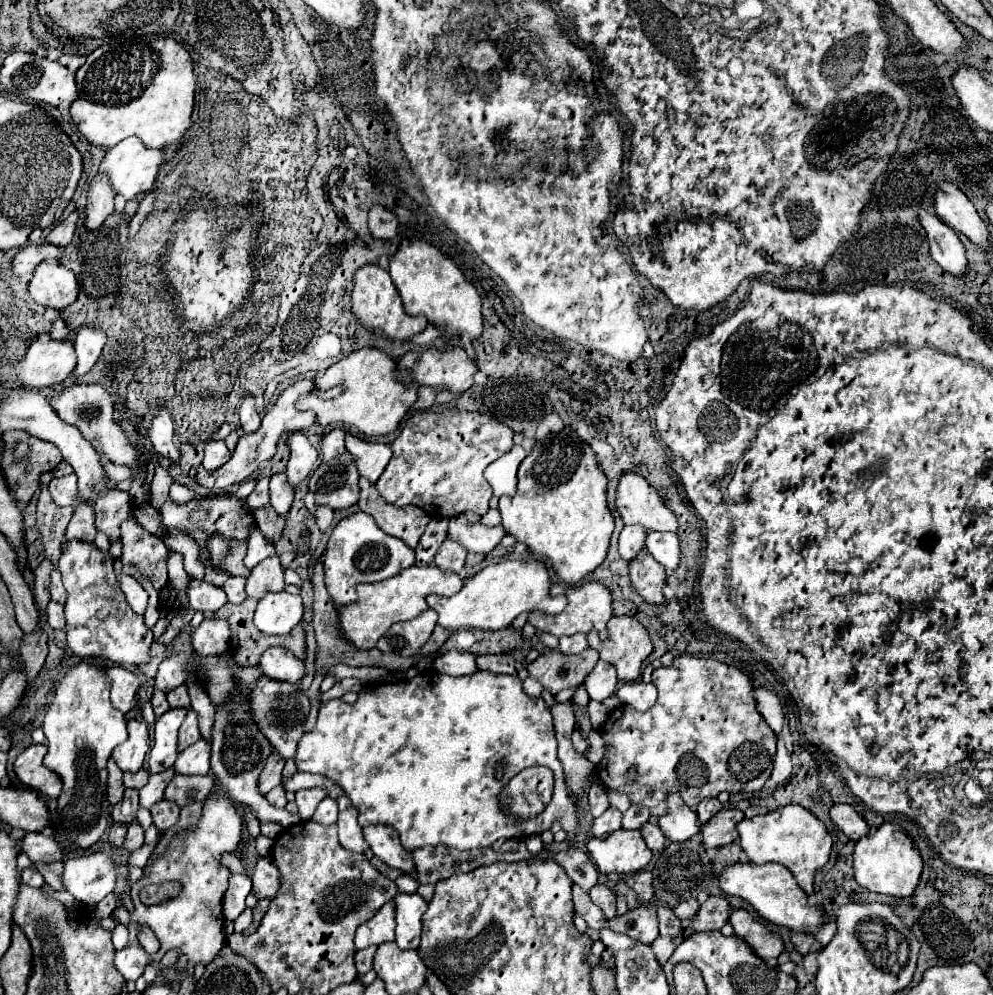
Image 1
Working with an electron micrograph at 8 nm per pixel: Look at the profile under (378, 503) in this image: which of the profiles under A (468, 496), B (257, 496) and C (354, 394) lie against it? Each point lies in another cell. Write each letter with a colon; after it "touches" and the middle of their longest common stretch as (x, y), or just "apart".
A: touches (401, 506)
B: apart
C: apart

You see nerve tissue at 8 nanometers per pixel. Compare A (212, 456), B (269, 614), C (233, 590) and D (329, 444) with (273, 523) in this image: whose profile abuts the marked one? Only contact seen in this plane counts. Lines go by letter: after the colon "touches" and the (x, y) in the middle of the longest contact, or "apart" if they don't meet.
A: apart
B: apart
C: apart
D: apart

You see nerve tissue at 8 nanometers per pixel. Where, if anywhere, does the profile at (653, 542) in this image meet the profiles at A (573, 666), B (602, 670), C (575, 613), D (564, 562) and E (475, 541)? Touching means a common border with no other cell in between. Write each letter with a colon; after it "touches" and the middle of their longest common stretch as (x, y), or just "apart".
A: apart
B: apart
C: apart
D: apart
E: apart

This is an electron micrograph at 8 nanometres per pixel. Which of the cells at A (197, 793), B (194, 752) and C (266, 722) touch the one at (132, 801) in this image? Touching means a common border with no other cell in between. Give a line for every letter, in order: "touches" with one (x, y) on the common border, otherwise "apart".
A: apart
B: apart
C: apart

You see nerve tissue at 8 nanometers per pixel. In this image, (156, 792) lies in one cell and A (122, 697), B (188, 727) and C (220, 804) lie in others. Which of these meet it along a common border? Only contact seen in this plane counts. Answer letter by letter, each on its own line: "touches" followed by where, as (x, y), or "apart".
A: apart
B: apart
C: apart

